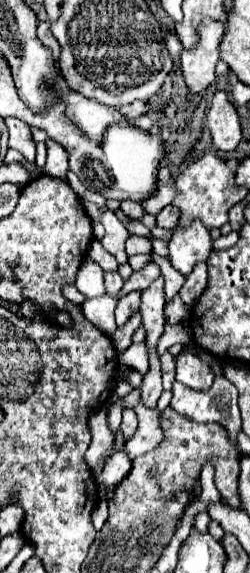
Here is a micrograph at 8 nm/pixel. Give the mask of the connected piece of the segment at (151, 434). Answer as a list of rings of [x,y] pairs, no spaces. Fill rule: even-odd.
[[[138,402],[138,406],[134,408],[140,424],[138,430],[132,438],[126,440],[124,444],[124,452],[128,454],[130,460],[134,460],[140,454],[146,454],[148,450],[154,450],[158,446],[158,442],[162,440],[162,430],[160,430],[160,412],[148,410],[142,402]]]

